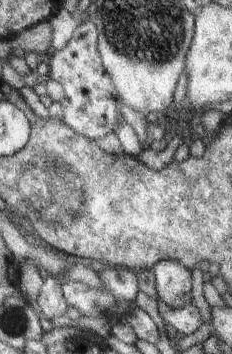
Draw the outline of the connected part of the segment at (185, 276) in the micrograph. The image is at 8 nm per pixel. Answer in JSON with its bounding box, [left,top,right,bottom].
[153,260,190,308]

